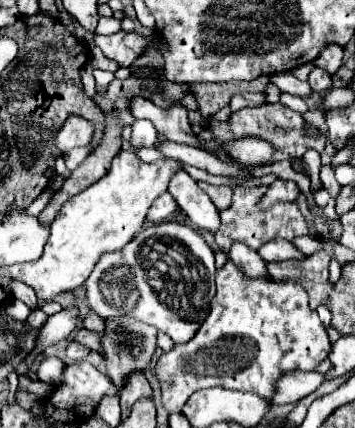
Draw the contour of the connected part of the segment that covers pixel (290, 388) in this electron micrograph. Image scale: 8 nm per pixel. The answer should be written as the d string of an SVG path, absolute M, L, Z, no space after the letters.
M286 371L274 385L274 395L270 399L272 405L294 405L306 395L314 393L320 387L324 375L320 373L294 373Z

